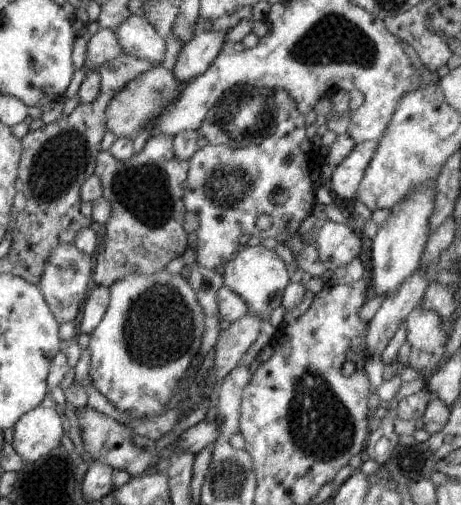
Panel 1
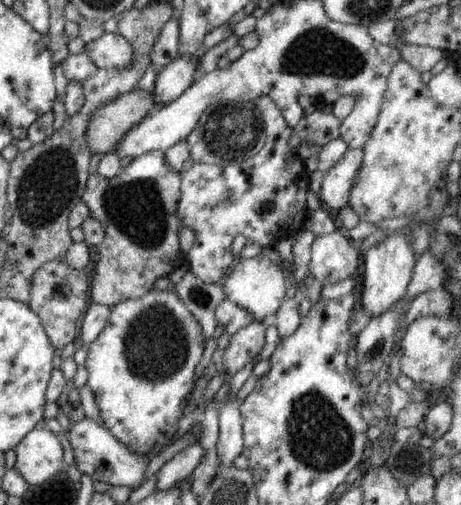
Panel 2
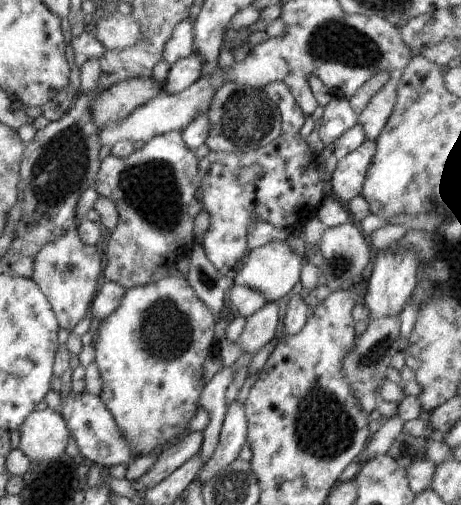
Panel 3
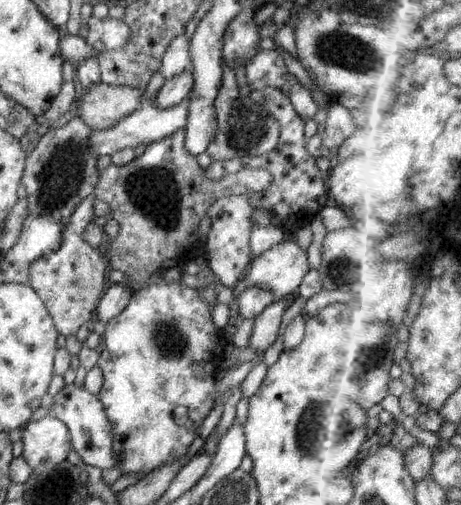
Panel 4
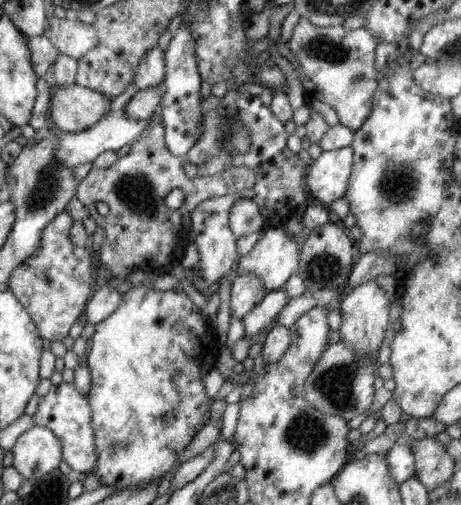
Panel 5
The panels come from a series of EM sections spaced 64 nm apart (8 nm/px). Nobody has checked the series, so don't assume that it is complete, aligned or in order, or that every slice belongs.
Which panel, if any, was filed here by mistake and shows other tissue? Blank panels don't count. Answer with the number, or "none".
none

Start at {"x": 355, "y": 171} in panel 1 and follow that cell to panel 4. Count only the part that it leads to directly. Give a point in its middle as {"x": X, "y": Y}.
{"x": 350, "y": 179}

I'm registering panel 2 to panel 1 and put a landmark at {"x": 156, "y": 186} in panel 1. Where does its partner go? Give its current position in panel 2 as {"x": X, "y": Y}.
{"x": 145, "y": 203}

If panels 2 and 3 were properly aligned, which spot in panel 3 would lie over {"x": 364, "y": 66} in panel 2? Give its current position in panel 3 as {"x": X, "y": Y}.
{"x": 381, "y": 58}

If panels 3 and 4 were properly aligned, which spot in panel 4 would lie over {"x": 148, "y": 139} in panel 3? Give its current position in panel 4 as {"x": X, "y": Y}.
{"x": 147, "y": 145}

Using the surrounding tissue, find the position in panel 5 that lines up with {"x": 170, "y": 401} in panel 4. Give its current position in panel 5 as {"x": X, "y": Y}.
{"x": 157, "y": 404}

